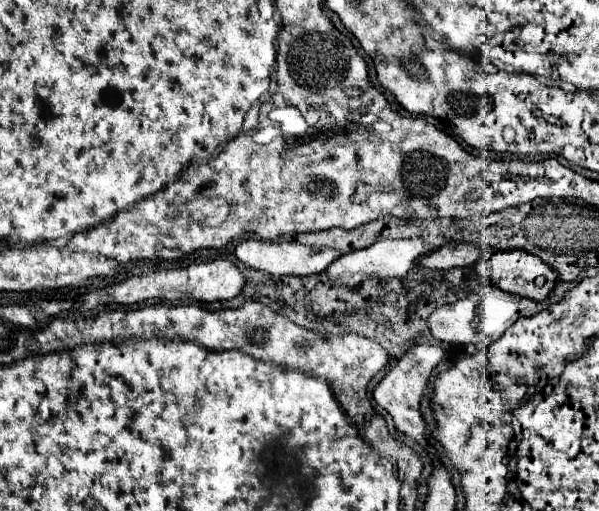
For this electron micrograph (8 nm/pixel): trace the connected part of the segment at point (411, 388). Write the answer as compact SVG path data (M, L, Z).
M426 343L416 345L386 373L386 377L374 389L376 403L392 415L394 427L400 433L416 439L422 447L426 447L426 439L424 439L426 423L422 421L422 415L420 415L420 399L422 399L422 391L428 383L432 369L442 361L442 357L444 357L444 349L440 345L426 345Z

